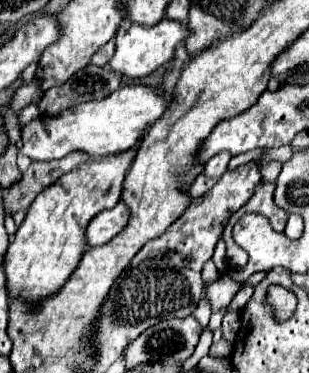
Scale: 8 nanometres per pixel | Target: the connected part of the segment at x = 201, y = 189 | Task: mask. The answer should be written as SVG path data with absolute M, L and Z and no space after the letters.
M198 175L194 185L190 187L190 195L196 197L196 195L204 195L208 189L212 189L212 185L216 183L218 177L206 177L206 175Z

